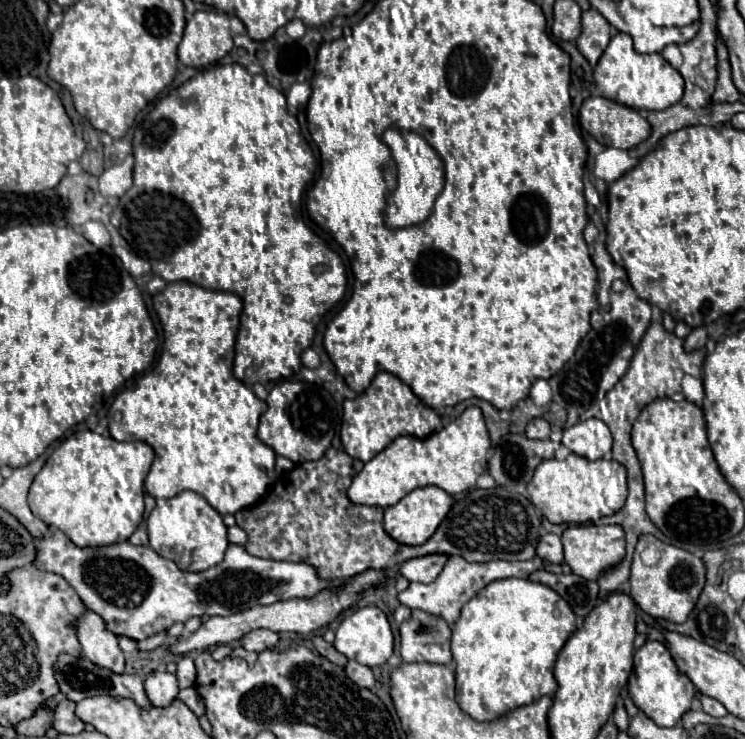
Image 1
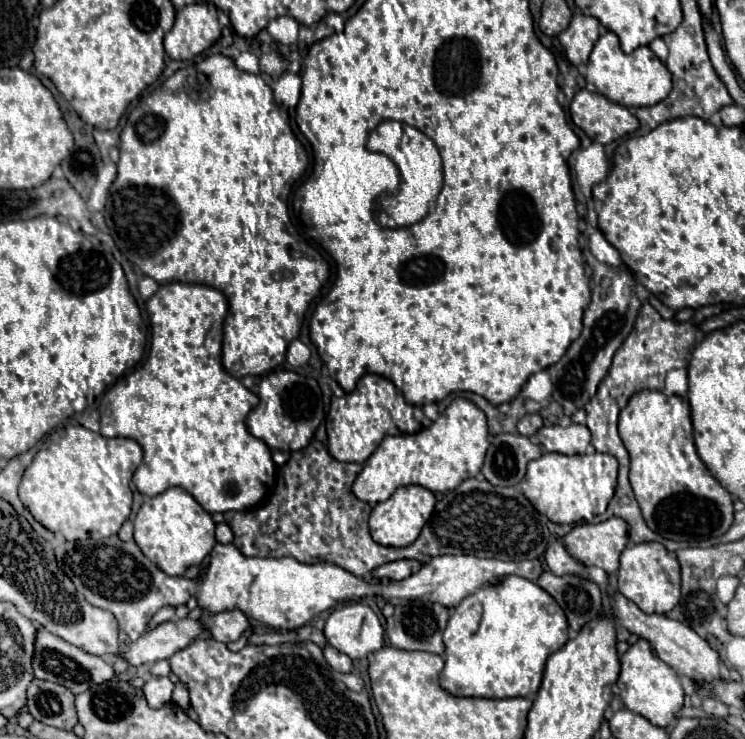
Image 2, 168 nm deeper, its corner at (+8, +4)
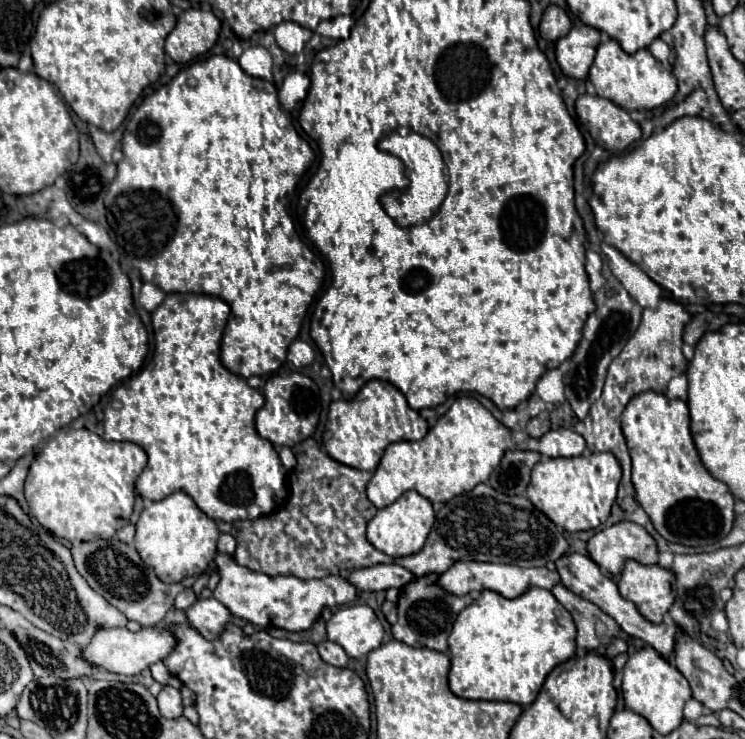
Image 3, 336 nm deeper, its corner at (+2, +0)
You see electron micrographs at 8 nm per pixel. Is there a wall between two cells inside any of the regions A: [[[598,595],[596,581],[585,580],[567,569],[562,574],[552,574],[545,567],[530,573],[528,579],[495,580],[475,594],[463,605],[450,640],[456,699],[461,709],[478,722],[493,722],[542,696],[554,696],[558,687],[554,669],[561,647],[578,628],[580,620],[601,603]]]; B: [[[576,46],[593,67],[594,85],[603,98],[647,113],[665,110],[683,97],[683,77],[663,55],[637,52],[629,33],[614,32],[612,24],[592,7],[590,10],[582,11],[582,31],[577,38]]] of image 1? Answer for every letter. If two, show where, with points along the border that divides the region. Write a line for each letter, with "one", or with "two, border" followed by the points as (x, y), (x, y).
A: two, border (527, 579), (538, 581), (551, 587), (568, 604), (579, 620)
B: two, border (613, 31), (604, 50), (593, 68)

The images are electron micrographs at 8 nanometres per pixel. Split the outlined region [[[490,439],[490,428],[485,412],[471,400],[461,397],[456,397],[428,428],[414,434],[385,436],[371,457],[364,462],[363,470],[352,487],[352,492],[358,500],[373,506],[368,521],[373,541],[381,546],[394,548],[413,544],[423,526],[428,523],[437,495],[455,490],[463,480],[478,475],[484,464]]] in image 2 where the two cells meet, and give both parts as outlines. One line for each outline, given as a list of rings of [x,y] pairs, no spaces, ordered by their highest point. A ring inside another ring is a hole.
[[[456,397],[445,408],[444,413],[440,414],[428,428],[414,434],[385,436],[385,439],[380,442],[371,457],[364,462],[363,470],[353,484],[352,492],[358,500],[374,506],[379,502],[385,502],[400,486],[422,486],[437,495],[445,493],[445,491],[455,490],[463,480],[478,475],[484,464],[490,439],[490,428],[485,412],[471,400]]]
[[[400,486],[385,502],[379,502],[372,507],[368,521],[371,538],[381,546],[394,548],[410,546],[417,540],[423,526],[428,523],[436,499],[437,494],[422,486]]]

